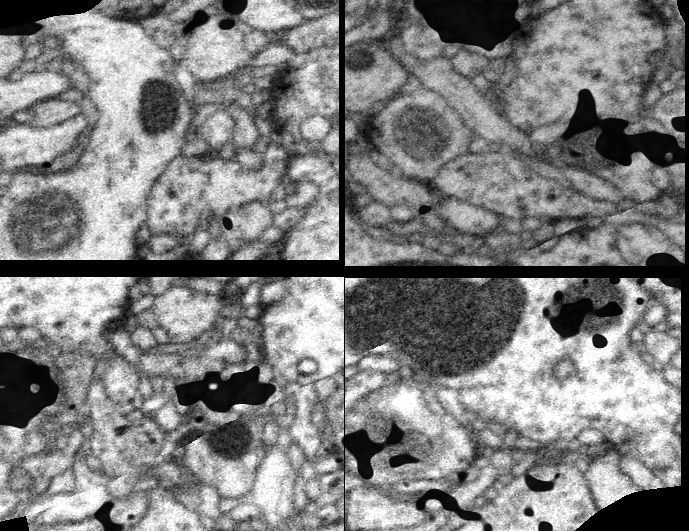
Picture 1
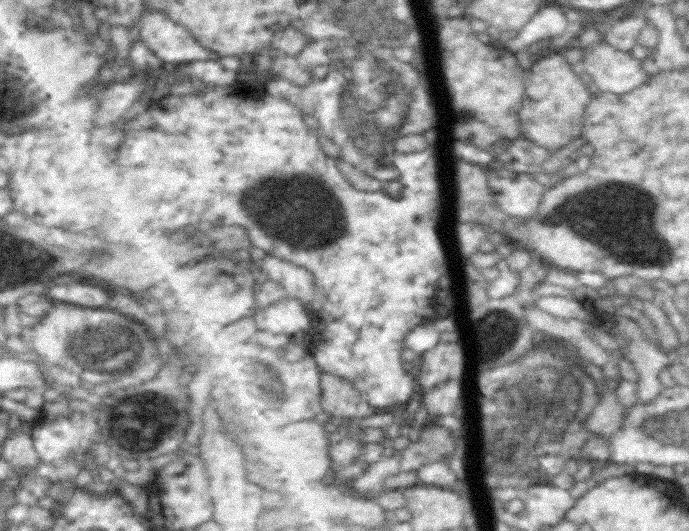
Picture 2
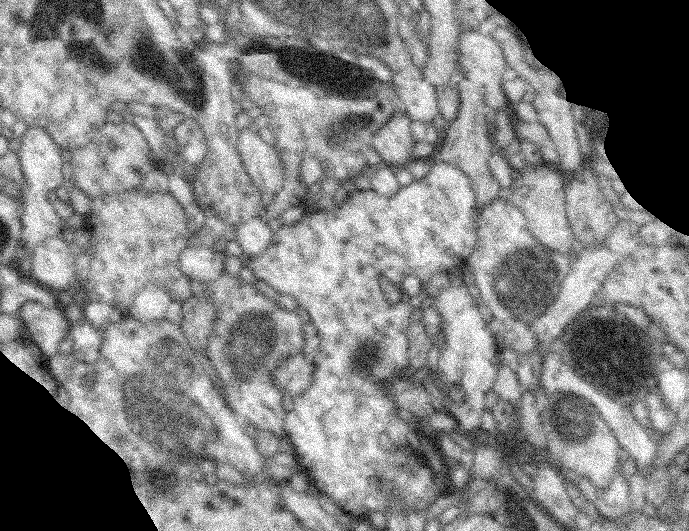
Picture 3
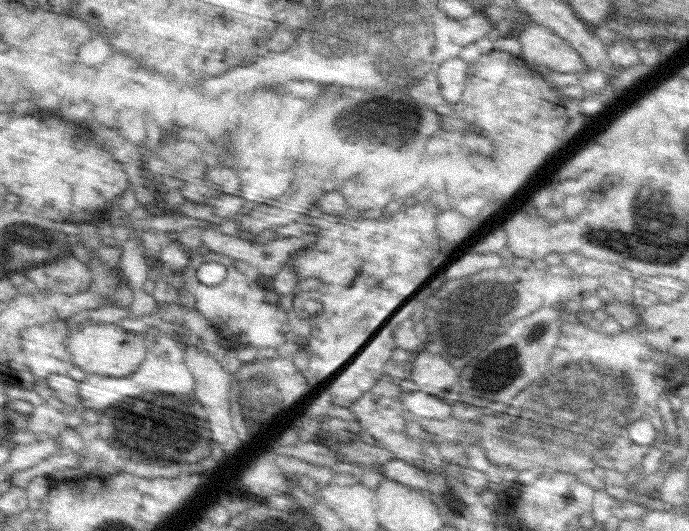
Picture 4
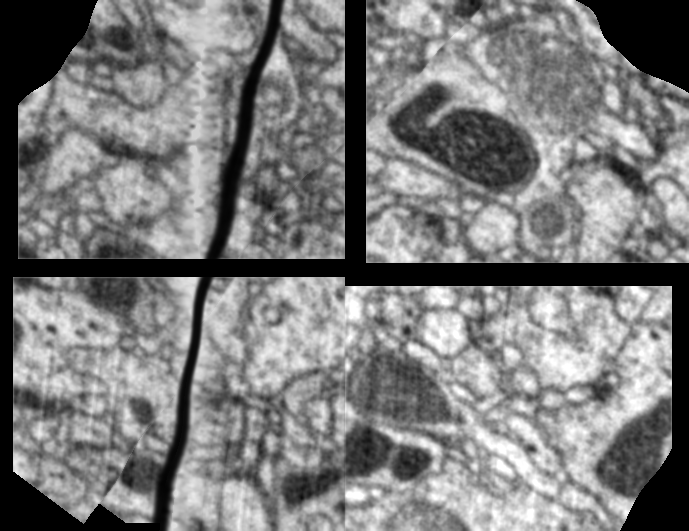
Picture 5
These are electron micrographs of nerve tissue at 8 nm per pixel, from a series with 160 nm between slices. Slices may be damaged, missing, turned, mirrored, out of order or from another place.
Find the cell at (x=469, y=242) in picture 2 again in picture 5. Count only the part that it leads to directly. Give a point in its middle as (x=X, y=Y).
(x=443, y=332)

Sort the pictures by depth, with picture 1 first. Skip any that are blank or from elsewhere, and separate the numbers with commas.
1, 2, 3, 4, 5

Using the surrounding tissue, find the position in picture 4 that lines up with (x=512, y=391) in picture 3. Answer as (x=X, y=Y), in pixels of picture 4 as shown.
(x=173, y=318)

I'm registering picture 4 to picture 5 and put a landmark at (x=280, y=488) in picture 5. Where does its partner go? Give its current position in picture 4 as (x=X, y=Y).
(x=427, y=482)

